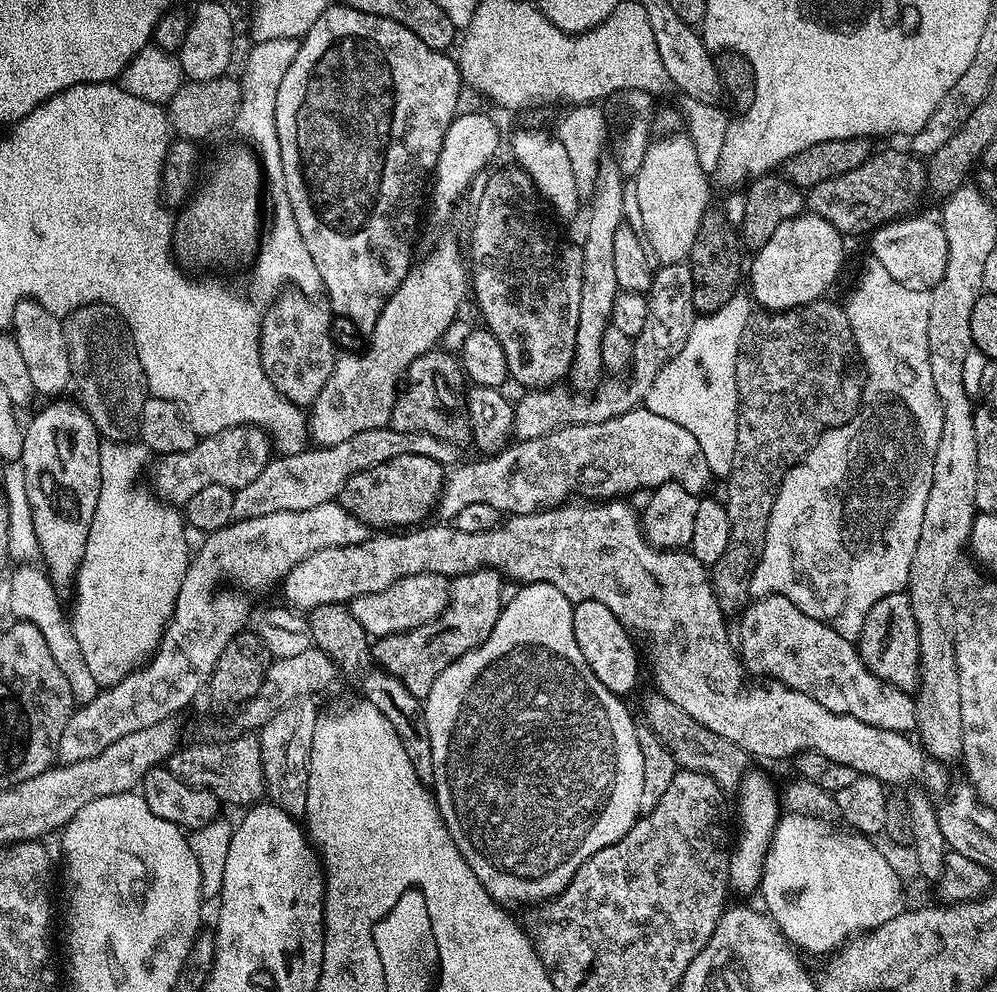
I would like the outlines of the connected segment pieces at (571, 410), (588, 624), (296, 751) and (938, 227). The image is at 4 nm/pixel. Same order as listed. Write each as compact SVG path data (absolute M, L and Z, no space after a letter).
M691 263L660 264L655 269L652 278L652 289L646 294L650 314L646 318L646 326L642 326L642 334L634 338L632 346L632 362L628 384L595 385L594 390L587 396L587 391L576 390L572 393L571 387L563 388L563 383L556 383L544 388L534 388L523 393L524 397L514 404L514 422L512 431L517 441L529 440L544 436L555 428L564 428L568 424L601 424L615 416L621 416L637 407L643 401L644 395L654 386L654 378L686 346L690 338L690 330L697 318L694 306L694 274Z
M587 600L575 605L572 609L574 618L574 638L578 642L578 650L582 650L582 658L586 658L586 666L594 670L594 678L606 686L615 696L627 697L627 692L636 688L636 679L640 676L640 660L636 657L636 644L632 641L633 633L624 627L622 621L610 614L610 609L602 606L602 602Z
M310 696L292 699L282 710L272 715L258 732L265 793L271 803L297 818L303 817L306 810L308 756L320 713L319 707L316 708L316 702Z
M912 214L877 228L870 236L870 255L882 262L882 270L886 270L886 274L890 274L894 282L902 282L902 286L927 292L935 288L936 283L942 278L946 268L948 247L943 223L939 219L931 220L928 216L920 215Z

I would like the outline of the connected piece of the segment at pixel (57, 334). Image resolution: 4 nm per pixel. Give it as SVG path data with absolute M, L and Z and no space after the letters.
M25 298L18 302L18 306L14 306L10 332L15 336L23 361L26 362L27 373L33 383L33 393L41 392L48 396L44 398L59 397L63 393L60 391L72 384L70 358L66 350L61 317L50 314L50 310L46 310L46 306L42 306L38 301Z

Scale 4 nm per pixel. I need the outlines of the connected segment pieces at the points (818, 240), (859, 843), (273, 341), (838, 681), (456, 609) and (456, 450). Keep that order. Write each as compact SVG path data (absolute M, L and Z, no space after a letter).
M801 214L782 222L770 242L766 246L755 249L752 260L752 288L750 295L761 309L769 312L784 312L787 308L797 308L803 304L809 304L821 299L824 292L840 276L840 267L844 264L844 243L845 237L837 228L830 226L826 218L815 214Z
M788 814L777 823L772 841L768 844L768 853L764 859L764 869L762 870L762 878L758 889L759 895L764 895L763 907L775 924L780 927L780 932L788 940L789 944L797 949L805 948L808 952L828 952L832 954L841 946L847 945L853 938L859 937L861 934L869 934L875 931L878 926L882 926L886 922L890 922L890 918L894 918L898 913L905 911L904 904L904 884L900 881L900 876L896 873L896 868L872 845L873 841L863 834L848 834L852 836L835 836L823 824L821 819L813 816L797 816Z
M284 290L267 305L264 320L260 324L260 357L262 370L266 378L283 394L291 404L310 406L322 394L322 386L326 386L326 378L332 376L332 371L338 359L338 351L332 345L332 320L334 316L323 303L315 304L308 300L305 293L299 290Z
M762 596L753 599L739 613L738 655L753 677L780 680L786 686L822 702L834 714L846 714L878 726L905 734L916 732L916 701L878 678L862 662L857 645L842 638L829 624L802 614L785 596Z
M490 567L451 577L444 613L417 628L375 637L371 641L372 657L380 667L398 676L406 690L422 702L430 694L430 686L434 686L442 670L490 638L490 630L494 630L494 622L498 622L500 617L502 597L505 595L503 583L501 573Z
M390 426L362 430L362 434L354 434L354 438L346 438L346 442L338 442L329 448L312 446L302 452L289 456L280 454L269 460L262 474L254 478L254 482L235 489L232 514L237 520L245 520L262 518L262 514L274 514L278 510L310 510L310 506L333 503L339 497L342 486L346 486L346 482L354 478L354 474L382 466L382 462L390 462L390 458L414 454L422 458L434 458L434 462L452 466L461 459L460 452L461 445L434 438L434 434L403 432Z

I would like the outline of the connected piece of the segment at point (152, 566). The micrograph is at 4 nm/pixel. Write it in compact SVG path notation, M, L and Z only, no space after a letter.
M104 440L100 446L100 469L102 470L102 482L100 483L100 493L98 494L98 510L94 510L94 522L90 526L90 534L86 538L86 554L80 563L80 570L76 573L74 589L76 588L76 609L70 612L70 621L73 630L73 636L77 638L78 645L81 646L81 652L86 660L87 669L94 676L94 681L109 688L122 678L129 676L131 672L136 671L151 657L160 645L160 639L164 636L164 628L168 624L168 619L172 616L172 611L178 598L178 590L182 586L182 578L186 578L186 570L190 563L190 548L188 552L188 536L184 533L186 529L186 520L183 515L180 516L173 505L163 501L156 495L151 487L140 484L140 479L144 476L144 467L153 459L154 453L150 451L145 444L139 442L129 442L119 444L113 440Z

